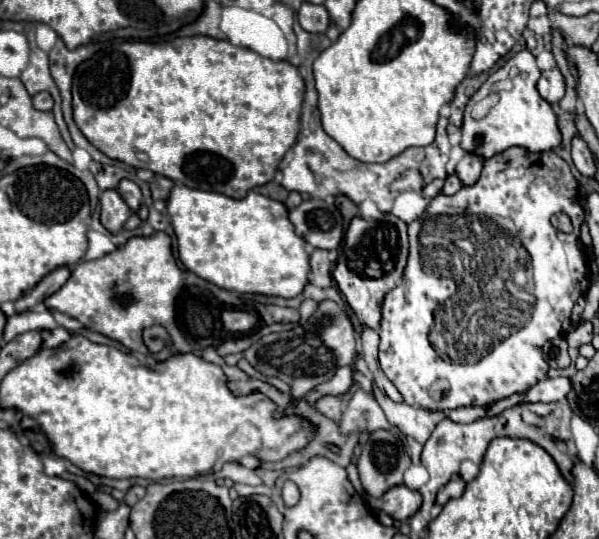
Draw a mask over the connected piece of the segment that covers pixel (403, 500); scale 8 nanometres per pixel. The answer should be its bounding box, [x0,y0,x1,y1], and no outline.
[379,485,421,521]

